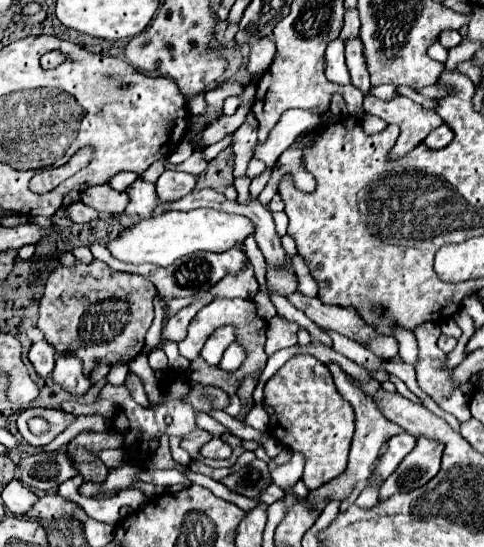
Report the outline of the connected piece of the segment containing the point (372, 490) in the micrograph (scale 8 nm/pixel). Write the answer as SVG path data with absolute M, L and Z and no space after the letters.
M372 474L371 478L372 484L368 485L355 501L357 506L364 509L370 509L378 502L379 486L382 483L378 480L376 474Z

